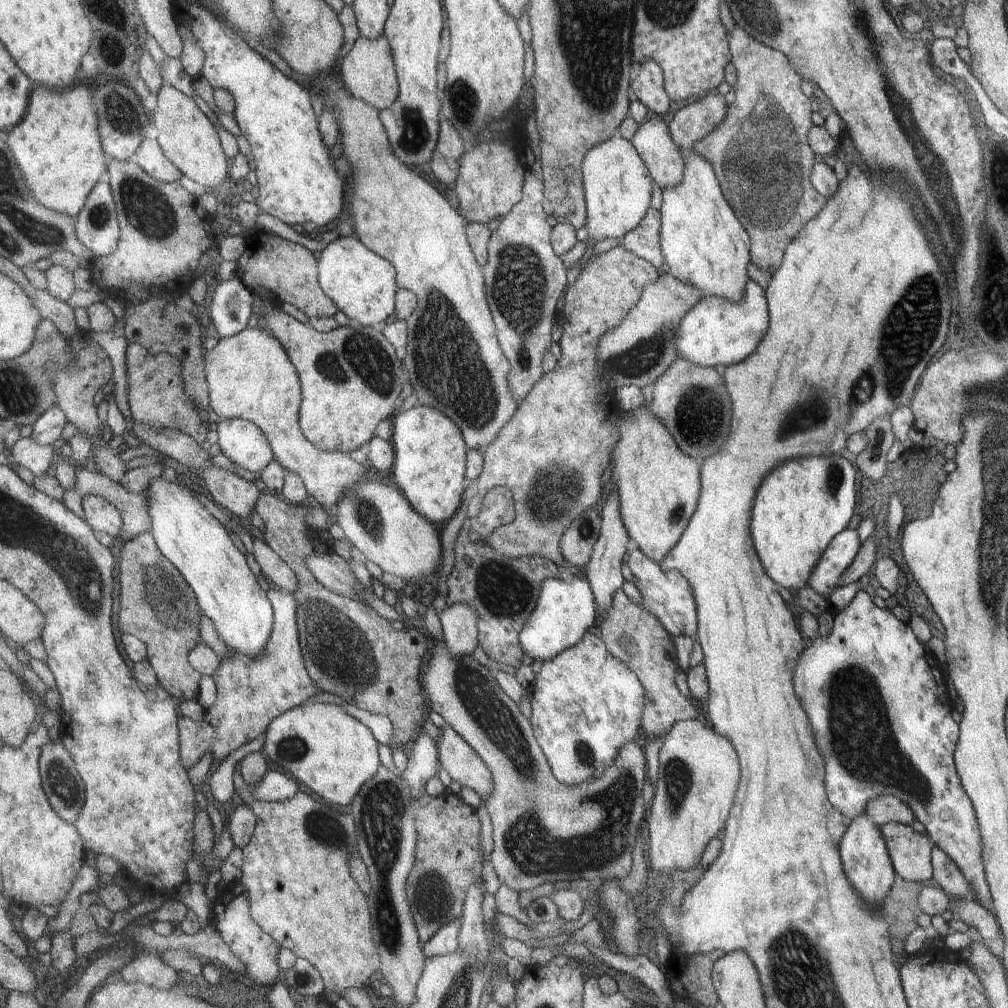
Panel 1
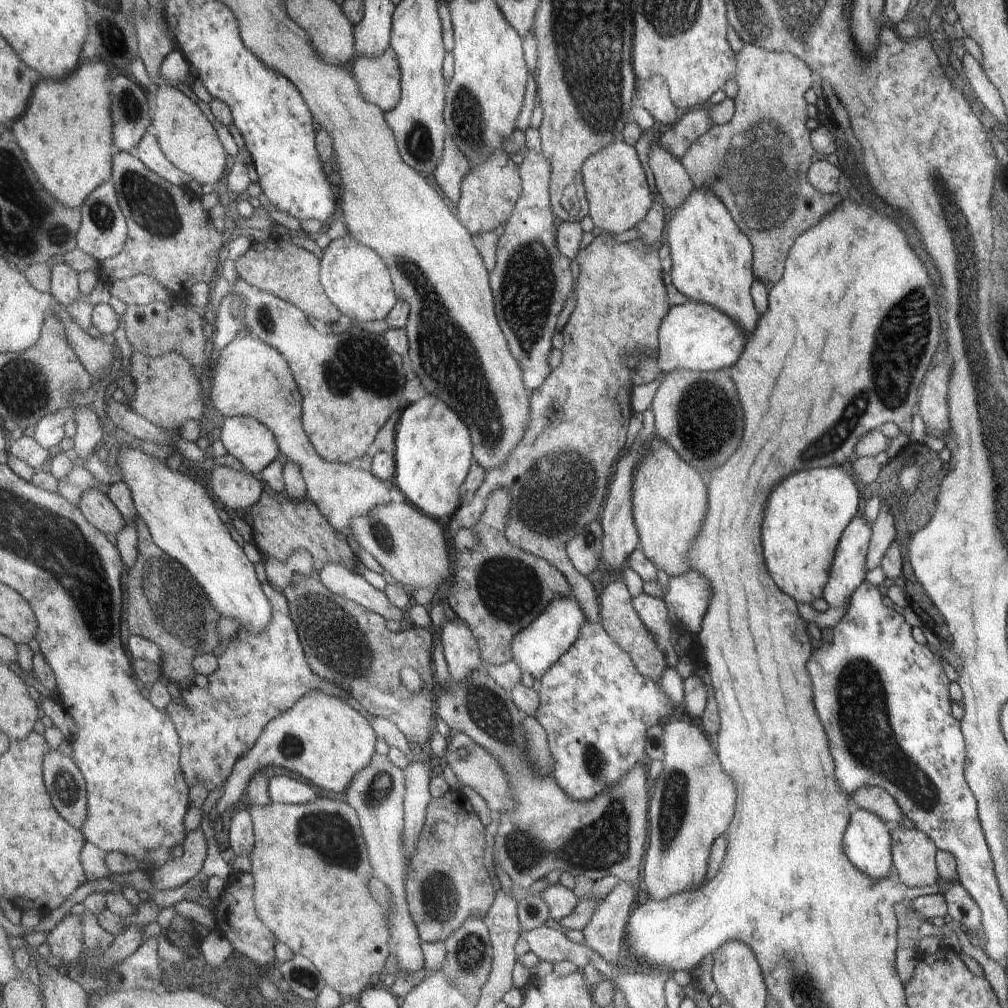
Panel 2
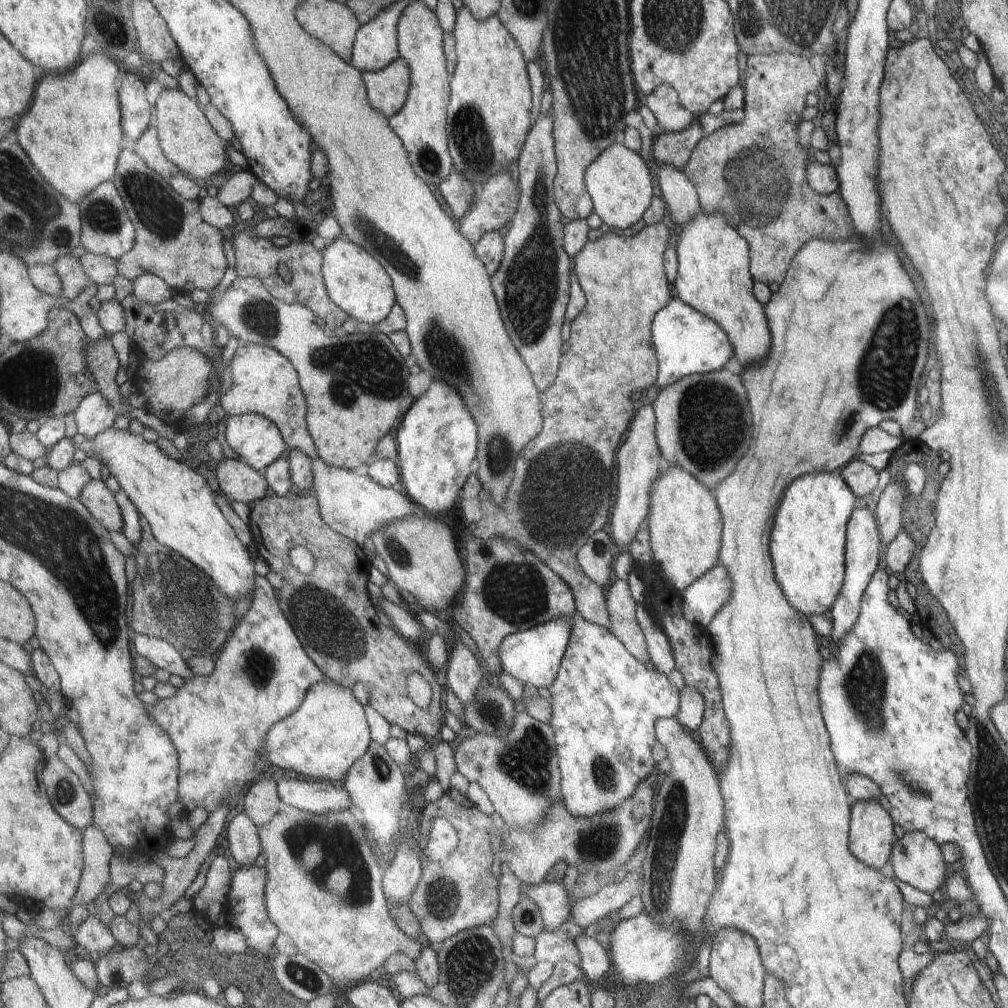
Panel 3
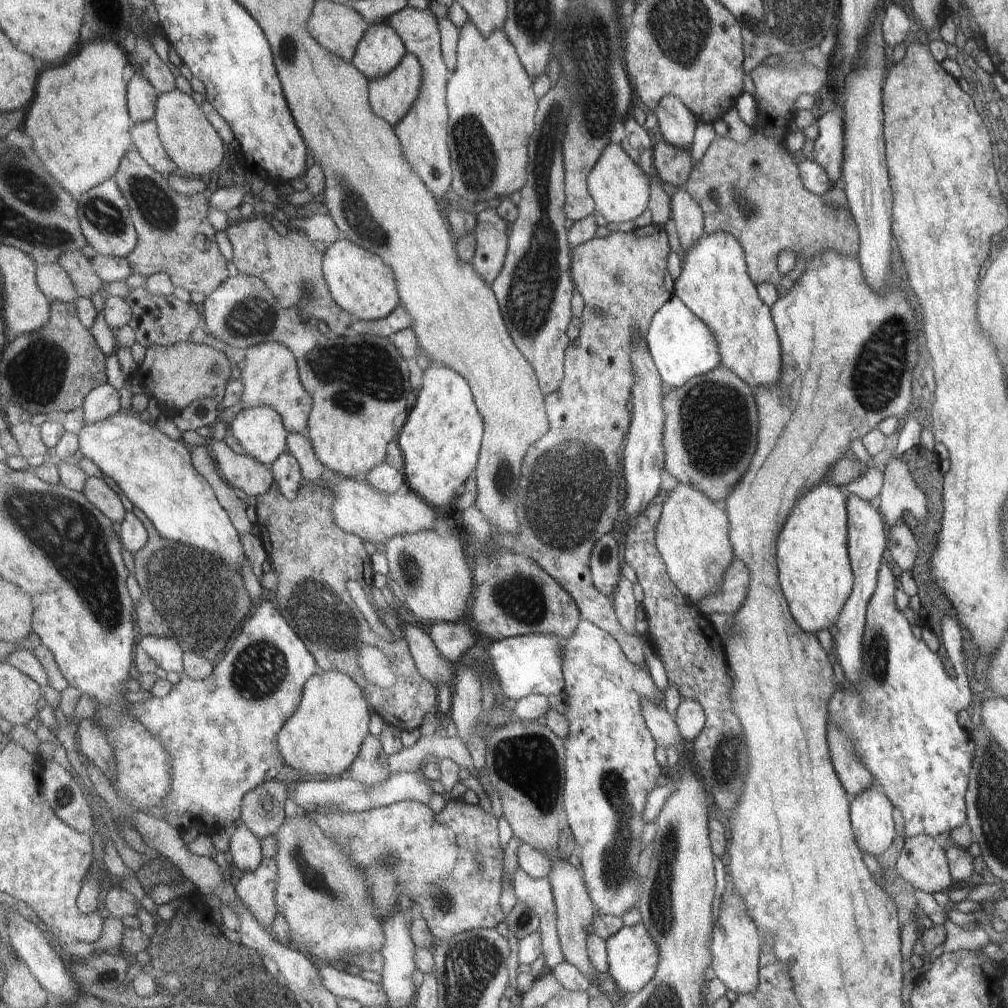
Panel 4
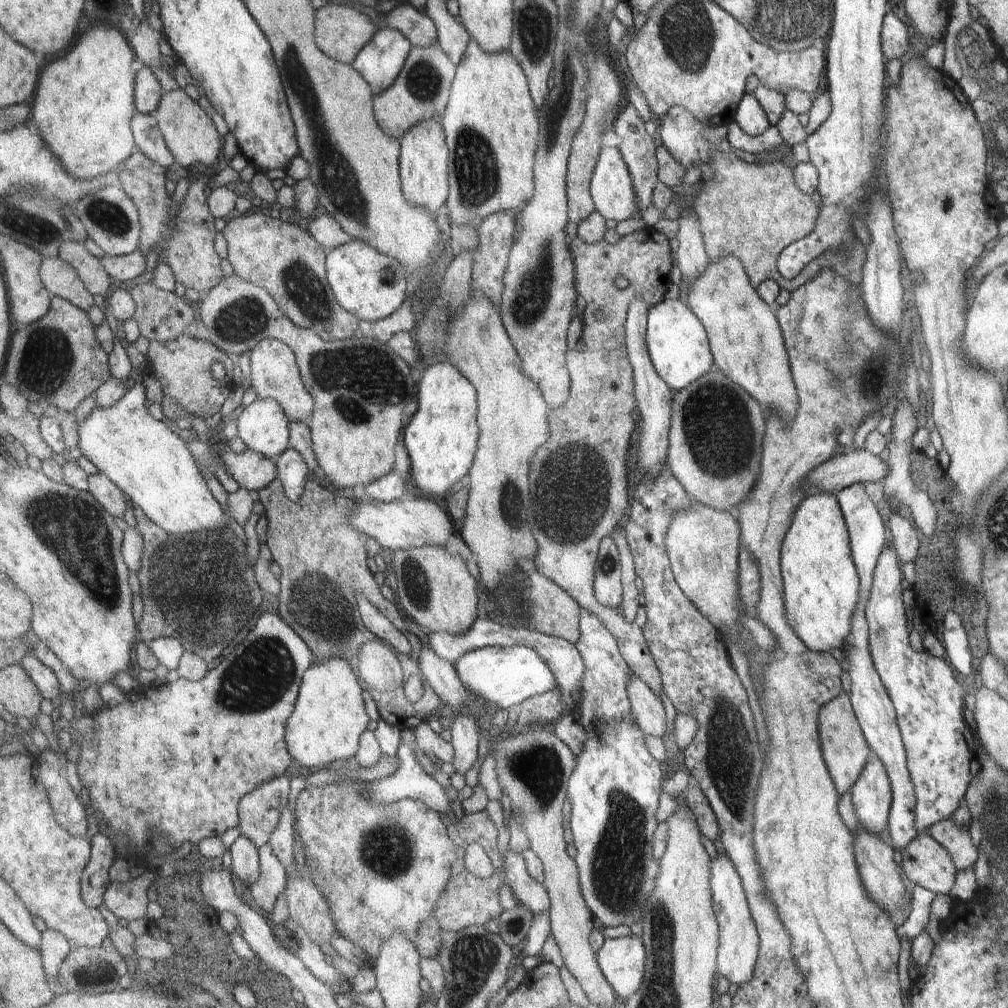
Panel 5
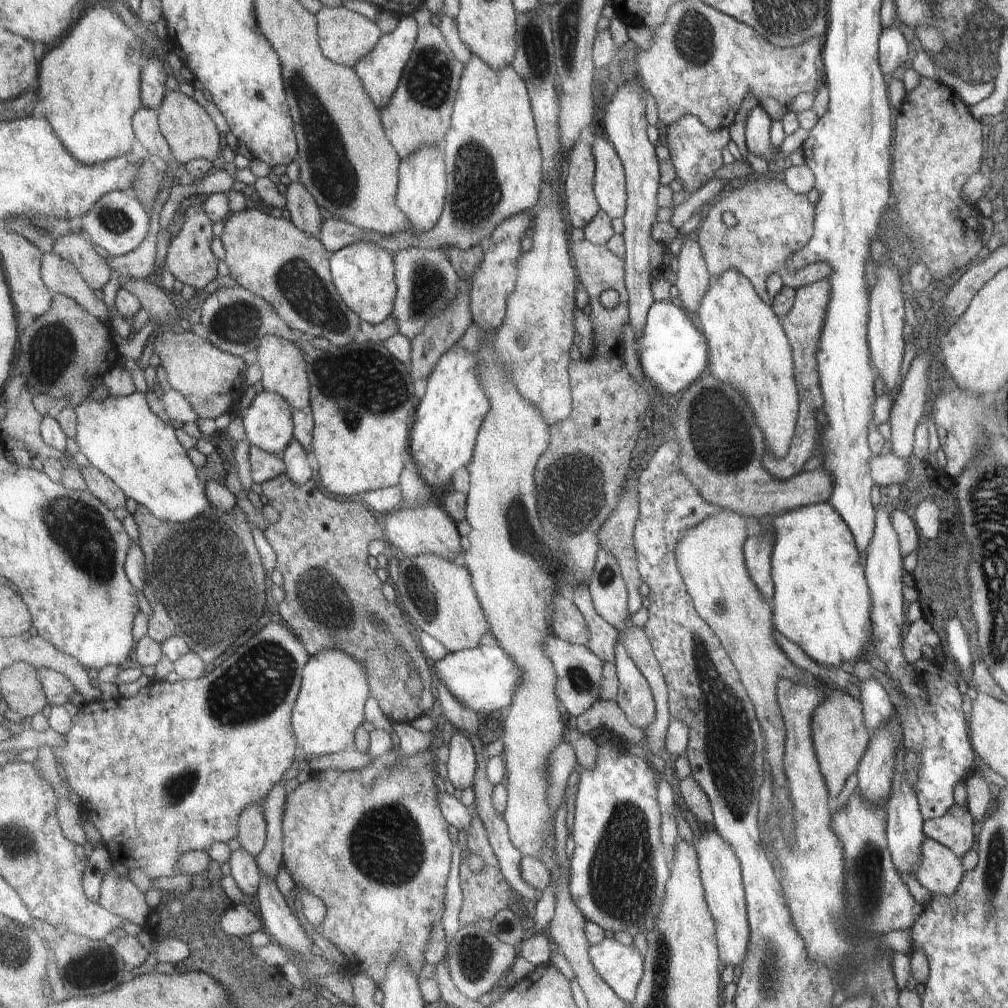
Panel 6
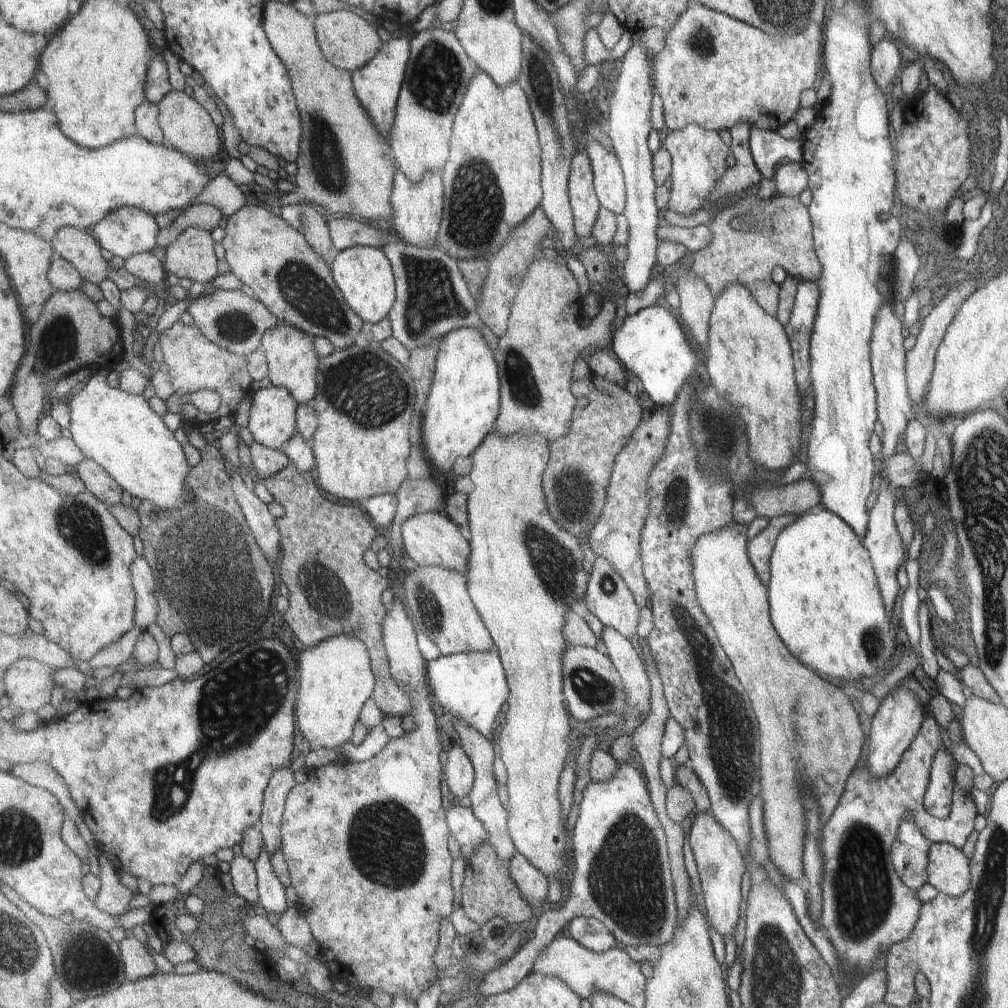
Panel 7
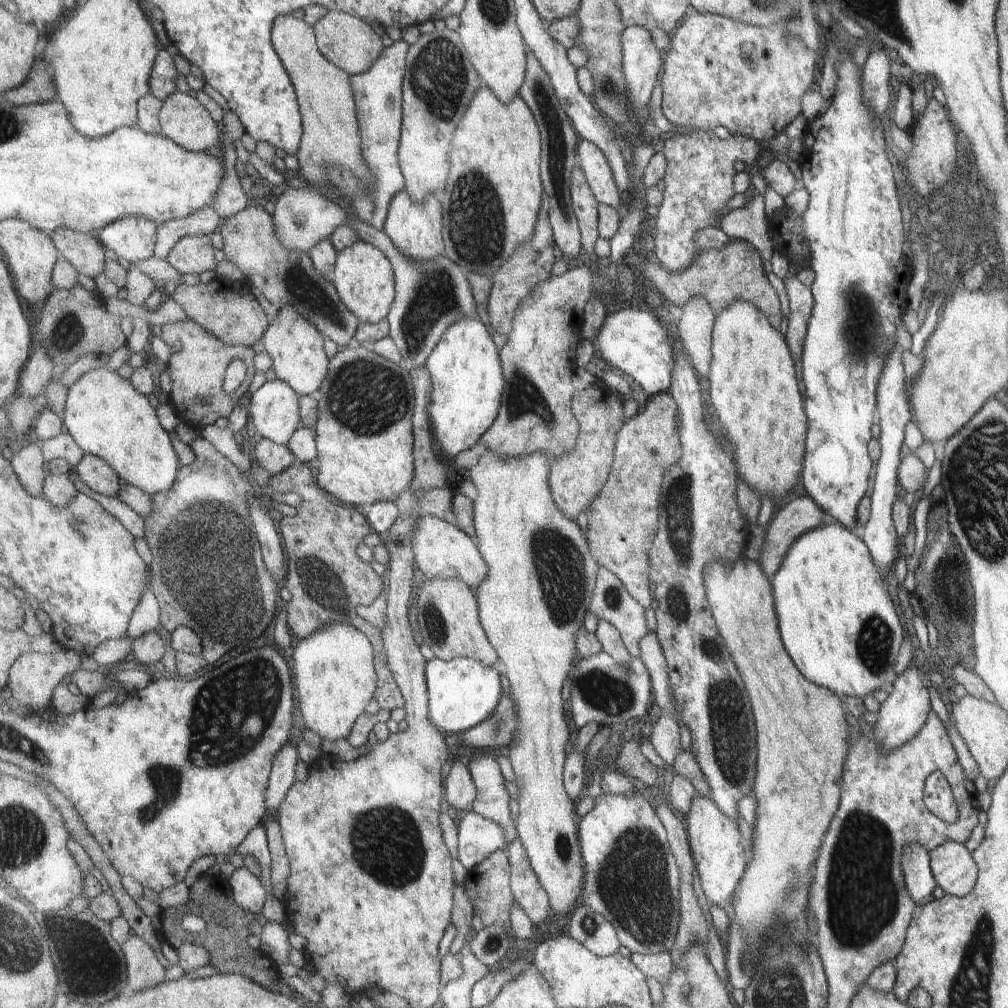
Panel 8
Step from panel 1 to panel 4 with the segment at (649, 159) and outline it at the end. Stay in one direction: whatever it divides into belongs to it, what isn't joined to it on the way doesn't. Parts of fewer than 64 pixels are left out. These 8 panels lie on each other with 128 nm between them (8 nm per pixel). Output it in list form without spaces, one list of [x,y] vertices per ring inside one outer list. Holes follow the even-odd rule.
[[[677,188],[672,198],[672,219],[678,240],[684,252],[689,251],[704,234],[703,211],[699,203],[685,188]]]

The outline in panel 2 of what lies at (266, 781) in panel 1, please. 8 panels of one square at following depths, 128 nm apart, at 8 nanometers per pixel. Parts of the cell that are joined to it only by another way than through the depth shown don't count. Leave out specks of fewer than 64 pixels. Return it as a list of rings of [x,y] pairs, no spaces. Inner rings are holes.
[[[274,776],[270,778],[270,795],[275,803],[288,805],[306,805],[321,799],[321,794],[305,782],[299,782],[289,776]]]

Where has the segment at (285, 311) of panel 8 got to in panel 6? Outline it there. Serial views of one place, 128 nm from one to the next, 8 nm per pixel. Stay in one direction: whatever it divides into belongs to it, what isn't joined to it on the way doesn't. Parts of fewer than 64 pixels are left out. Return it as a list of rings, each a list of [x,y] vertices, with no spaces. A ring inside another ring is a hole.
[[[265,335],[257,351],[264,390],[283,395],[294,409],[310,410],[312,382],[309,380],[306,358],[302,350],[289,339],[283,340],[277,335]]]

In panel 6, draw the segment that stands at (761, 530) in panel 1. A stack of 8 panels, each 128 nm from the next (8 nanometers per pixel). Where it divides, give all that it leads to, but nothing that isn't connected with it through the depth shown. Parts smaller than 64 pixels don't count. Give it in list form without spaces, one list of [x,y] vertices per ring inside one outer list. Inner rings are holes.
[[[817,503],[795,509],[794,511],[787,511],[781,515],[775,515],[772,518],[772,530],[774,532],[774,540],[770,554],[770,575],[774,591],[772,600],[769,603],[770,611],[772,612],[772,627],[777,632],[783,634],[789,642],[799,646],[804,654],[807,654],[811,660],[821,664],[821,666],[837,668],[841,662],[854,664],[864,651],[870,651],[872,648],[872,632],[869,630],[871,601],[869,587],[864,577],[862,558],[847,525],[841,520],[839,514],[829,506],[829,503]]]

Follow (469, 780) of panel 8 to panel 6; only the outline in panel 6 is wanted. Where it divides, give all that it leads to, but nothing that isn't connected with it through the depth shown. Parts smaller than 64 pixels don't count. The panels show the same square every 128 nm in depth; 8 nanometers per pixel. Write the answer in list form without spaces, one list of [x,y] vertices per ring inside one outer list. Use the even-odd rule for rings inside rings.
[[[461,732],[451,738],[450,757],[447,762],[448,779],[457,790],[474,788],[476,779],[476,752],[469,737]]]

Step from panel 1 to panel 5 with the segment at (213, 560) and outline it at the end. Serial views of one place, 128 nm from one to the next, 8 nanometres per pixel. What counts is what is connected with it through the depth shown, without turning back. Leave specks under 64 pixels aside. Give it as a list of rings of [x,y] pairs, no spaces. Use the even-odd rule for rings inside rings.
[[[140,378],[139,382],[141,382],[141,384],[137,384],[137,386],[133,388],[133,390],[129,390],[129,392],[127,392],[127,394],[125,395],[125,398],[122,398],[117,404],[115,404],[115,406],[98,407],[83,421],[83,424],[80,424],[80,426],[78,427],[78,433],[80,436],[79,448],[83,452],[83,456],[90,458],[100,468],[101,473],[105,473],[106,475],[108,475],[108,477],[112,479],[112,481],[116,483],[116,485],[120,487],[120,489],[124,491],[125,494],[127,494],[127,496],[135,505],[135,507],[141,507],[149,515],[149,518],[153,519],[153,522],[156,522],[163,530],[166,530],[170,535],[177,534],[177,536],[179,536],[179,534],[193,534],[193,532],[203,532],[203,530],[214,531],[217,529],[221,530],[223,527],[229,527],[225,508],[223,508],[221,504],[219,504],[219,501],[214,497],[214,494],[211,492],[207,479],[205,478],[205,476],[203,476],[202,470],[199,468],[198,462],[194,457],[194,454],[191,452],[191,449],[188,447],[188,444],[185,441],[183,441],[177,434],[175,434],[173,430],[170,430],[169,426],[167,426],[165,422],[157,420],[157,418],[155,418],[155,416],[153,416],[153,414],[151,414],[151,412],[149,412],[149,410],[145,408],[145,402],[147,402],[147,394],[145,394],[145,386],[143,386],[142,380]]]

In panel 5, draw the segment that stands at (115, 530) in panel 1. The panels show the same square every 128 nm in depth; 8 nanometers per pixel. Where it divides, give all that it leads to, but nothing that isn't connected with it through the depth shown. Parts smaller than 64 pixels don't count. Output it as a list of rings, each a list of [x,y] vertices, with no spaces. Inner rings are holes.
[[[97,473],[89,475],[91,493],[114,517],[127,512],[127,499],[125,493],[106,475]]]

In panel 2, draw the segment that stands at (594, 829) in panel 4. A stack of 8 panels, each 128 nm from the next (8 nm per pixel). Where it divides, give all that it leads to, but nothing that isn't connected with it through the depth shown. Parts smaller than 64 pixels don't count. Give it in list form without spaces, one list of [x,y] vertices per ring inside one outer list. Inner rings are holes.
[[[585,621],[583,627],[581,627],[579,638],[575,641],[575,644],[555,666],[552,666],[544,677],[540,680],[540,707],[535,717],[545,727],[548,732],[548,740],[550,742],[550,749],[554,754],[556,760],[556,770],[554,776],[560,787],[573,799],[579,802],[592,801],[595,797],[599,797],[605,789],[611,788],[613,785],[619,785],[637,765],[646,765],[649,761],[647,750],[648,732],[650,728],[665,724],[677,717],[676,709],[682,711],[684,700],[686,697],[684,691],[684,680],[681,676],[675,672],[673,667],[667,668],[663,673],[663,679],[658,683],[655,679],[649,678],[647,675],[641,674],[641,671],[637,668],[637,665],[633,662],[633,659],[629,654],[614,641],[612,636],[605,630],[605,627],[601,622]]]

